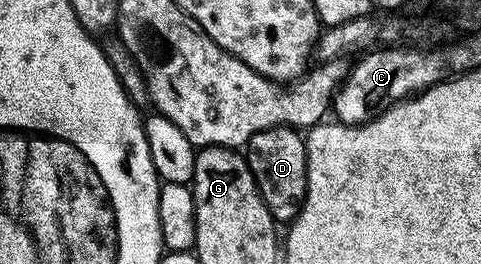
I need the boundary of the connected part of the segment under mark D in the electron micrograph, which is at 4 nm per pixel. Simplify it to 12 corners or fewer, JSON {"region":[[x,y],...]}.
{"region":[[263,129],[246,156],[272,220],[295,221],[308,190],[305,138]]}

